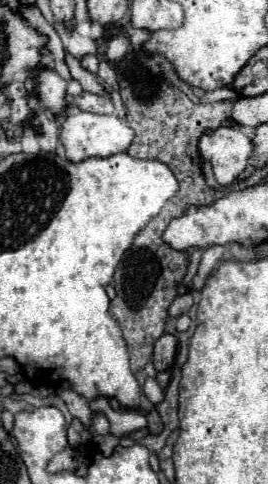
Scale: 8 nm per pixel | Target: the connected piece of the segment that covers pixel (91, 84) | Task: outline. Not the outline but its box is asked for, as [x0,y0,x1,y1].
[65,53,109,95]

